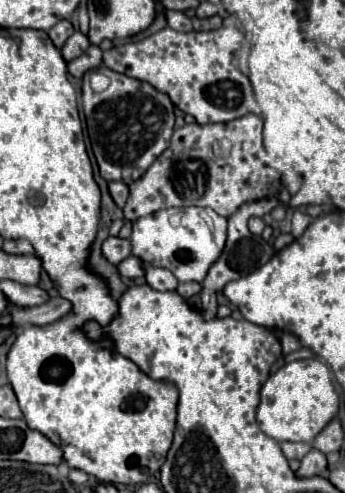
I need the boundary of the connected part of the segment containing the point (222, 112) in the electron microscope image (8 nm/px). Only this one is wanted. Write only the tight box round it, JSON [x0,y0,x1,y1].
[104,18,258,124]

